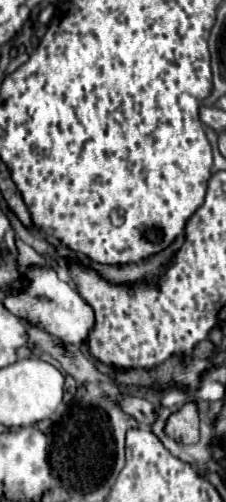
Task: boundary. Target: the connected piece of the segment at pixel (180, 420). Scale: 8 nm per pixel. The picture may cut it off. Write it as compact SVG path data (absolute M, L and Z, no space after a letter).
M186 402L180 410L170 414L164 432L184 444L194 444L198 440L198 404Z

